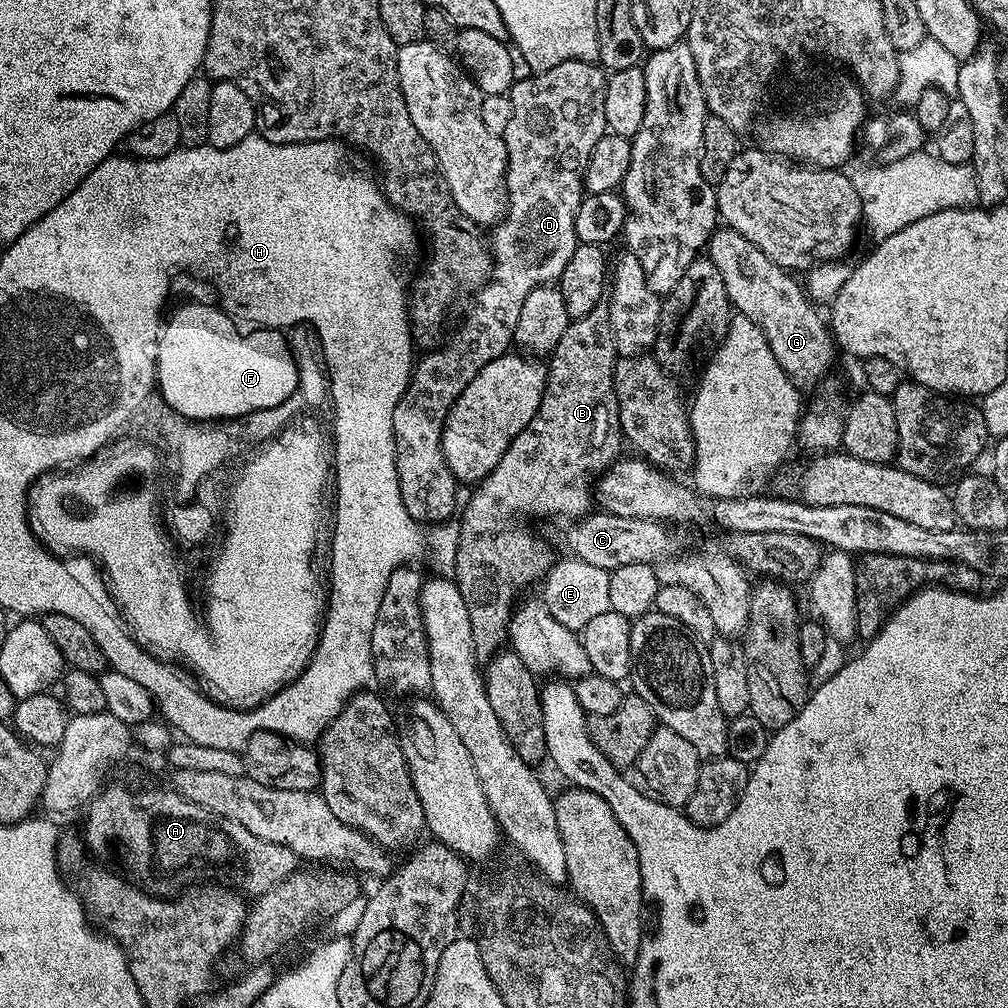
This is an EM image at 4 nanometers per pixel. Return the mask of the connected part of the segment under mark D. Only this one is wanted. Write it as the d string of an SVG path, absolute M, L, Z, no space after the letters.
M567 60L562 66L554 66L545 72L528 74L525 80L517 79L510 95L514 114L510 126L504 131L504 145L508 155L508 168L504 171L506 207L502 219L491 229L492 276L488 283L475 293L472 309L460 324L456 336L449 335L446 342L425 351L424 357L415 361L412 378L406 390L394 406L394 442L396 443L396 469L398 486L402 490L402 502L406 510L421 525L435 526L453 519L456 508L458 481L451 474L436 476L432 469L434 441L444 430L444 420L453 402L466 390L466 386L494 358L505 355L513 347L512 335L518 326L518 314L522 314L522 302L526 294L543 284L556 284L566 262L574 255L578 243L574 230L574 218L586 192L585 176L594 146L606 134L606 86L608 76L599 63L591 60Z

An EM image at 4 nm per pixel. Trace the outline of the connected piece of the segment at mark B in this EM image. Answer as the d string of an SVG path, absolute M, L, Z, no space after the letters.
M607 303L594 306L590 314L568 323L566 334L558 338L558 346L547 361L548 381L534 418L530 418L522 434L510 442L506 454L502 454L502 462L494 466L485 480L475 485L473 492L476 493L469 498L464 513L463 508L459 513L460 537L454 579L470 614L470 631L474 634L477 661L487 662L505 647L508 623L512 621L514 605L518 600L516 588L532 584L536 579L537 583L554 563L551 550L542 541L535 540L526 529L516 528L516 519L519 516L579 518L588 515L594 504L594 485L621 455L620 411L614 390L617 359L614 326L610 326Z

